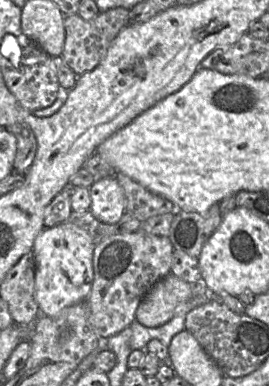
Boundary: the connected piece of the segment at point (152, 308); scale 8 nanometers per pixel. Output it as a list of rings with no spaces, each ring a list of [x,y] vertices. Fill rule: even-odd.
[[[172,273],[158,280],[144,295],[135,314],[135,320],[145,327],[155,328],[170,321],[181,304],[194,295],[206,295],[236,314],[245,314],[245,306],[239,297],[228,293],[216,294],[200,284],[188,283]]]

